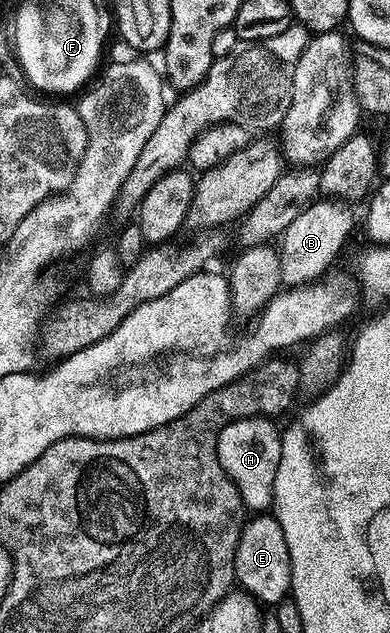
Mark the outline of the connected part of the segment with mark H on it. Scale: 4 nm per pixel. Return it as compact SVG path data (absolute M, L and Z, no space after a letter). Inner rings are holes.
M257 416L239 418L222 428L218 436L216 451L218 460L230 476L230 480L238 488L244 501L244 509L248 512L268 512L272 510L274 496L274 476L278 476L278 460L282 456L280 443L281 431L271 417Z

